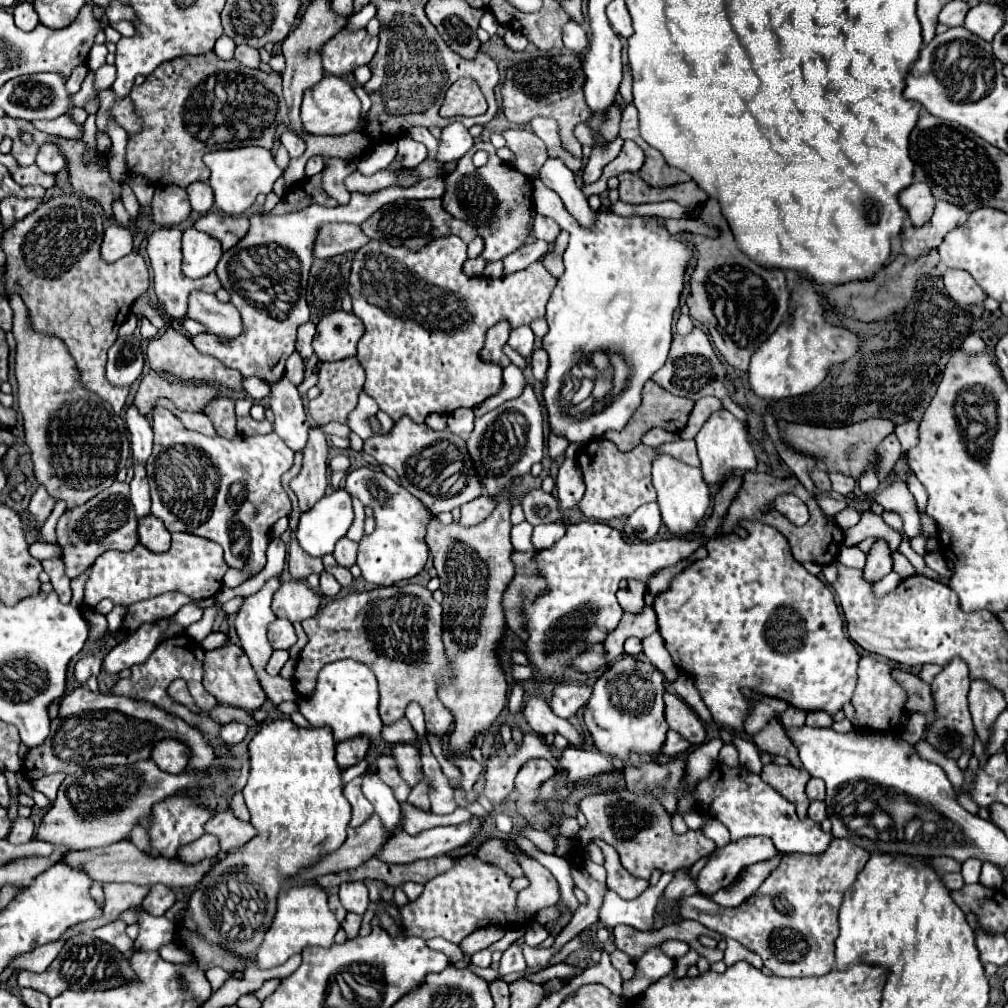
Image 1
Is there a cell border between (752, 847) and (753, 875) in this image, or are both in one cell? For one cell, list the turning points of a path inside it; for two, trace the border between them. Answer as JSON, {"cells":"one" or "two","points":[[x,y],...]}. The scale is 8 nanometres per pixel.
{"cells":"two","points":[[729,888],[738,879],[742,870],[745,870],[752,864],[756,864],[756,862],[771,860],[773,855],[777,855],[777,853]]}

